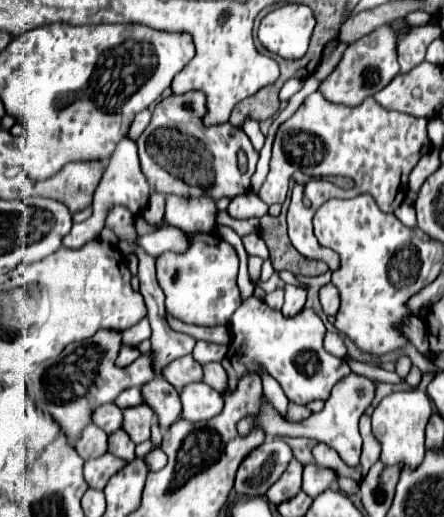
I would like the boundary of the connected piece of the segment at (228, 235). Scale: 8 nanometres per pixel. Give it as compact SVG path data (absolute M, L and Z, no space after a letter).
M218 227L220 229L220 235L224 241L228 241L236 251L238 251L238 257L240 257L240 267L246 267L246 251L244 251L244 245L242 245L242 239L230 229L230 227Z

